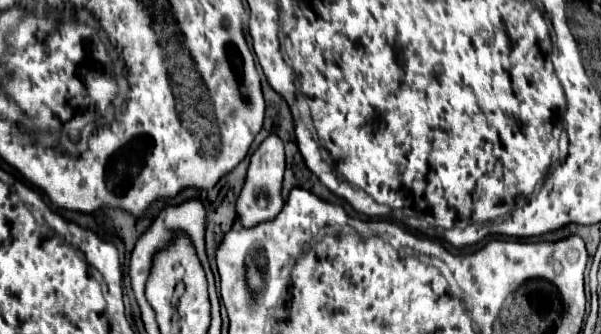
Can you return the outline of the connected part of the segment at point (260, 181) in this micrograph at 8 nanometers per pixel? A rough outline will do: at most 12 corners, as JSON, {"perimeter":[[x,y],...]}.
{"perimeter":[[270,134],[252,154],[236,214],[242,226],[282,208],[284,144]]}

